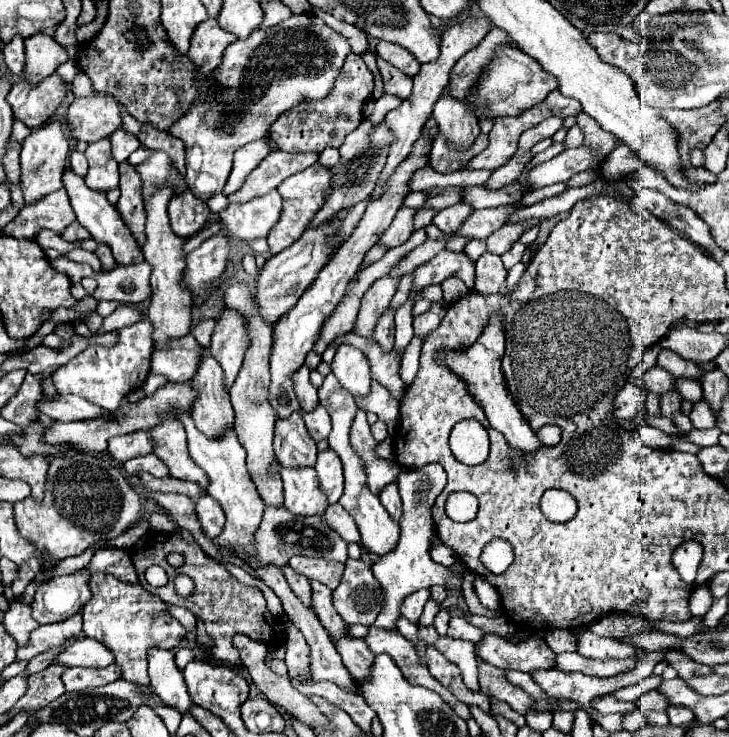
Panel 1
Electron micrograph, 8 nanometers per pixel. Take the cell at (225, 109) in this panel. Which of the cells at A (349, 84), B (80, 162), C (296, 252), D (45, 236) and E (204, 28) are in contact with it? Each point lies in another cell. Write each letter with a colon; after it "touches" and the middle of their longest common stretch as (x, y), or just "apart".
A: touches (309, 99)
B: apart
C: apart
D: apart
E: touches (223, 54)

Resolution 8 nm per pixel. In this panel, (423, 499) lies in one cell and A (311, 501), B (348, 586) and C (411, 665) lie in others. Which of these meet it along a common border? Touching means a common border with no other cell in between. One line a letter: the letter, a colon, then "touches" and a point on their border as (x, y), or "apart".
A: apart
B: touches (381, 592)
C: touches (384, 629)

